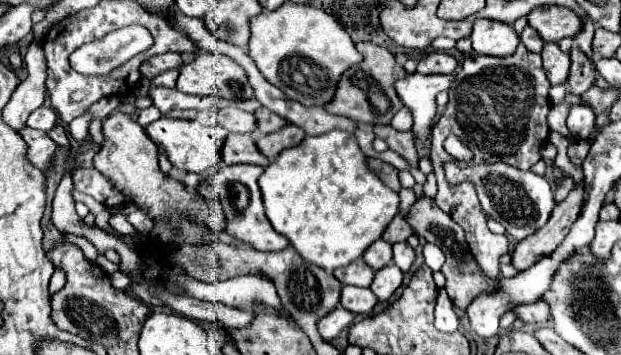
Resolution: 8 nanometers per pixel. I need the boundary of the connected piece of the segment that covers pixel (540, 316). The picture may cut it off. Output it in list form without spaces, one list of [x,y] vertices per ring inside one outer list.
[[[538,300],[534,304],[524,304],[512,310],[518,318],[522,318],[524,322],[532,322],[532,324],[544,324],[550,318],[550,306],[546,306],[546,302]]]

